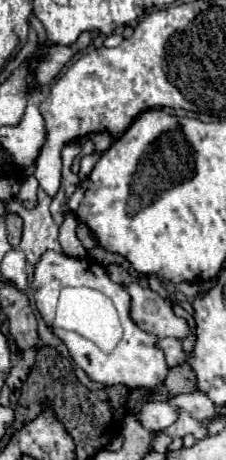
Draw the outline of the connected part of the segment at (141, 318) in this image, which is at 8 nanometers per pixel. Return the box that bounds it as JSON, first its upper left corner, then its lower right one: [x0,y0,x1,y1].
[126,283,188,339]

